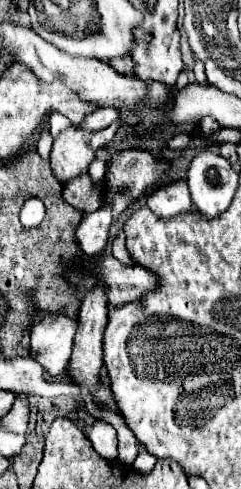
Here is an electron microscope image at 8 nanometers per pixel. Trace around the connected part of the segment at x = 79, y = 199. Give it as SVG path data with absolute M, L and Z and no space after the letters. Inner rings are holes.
M89 175L77 177L63 185L62 198L65 203L73 205L79 211L95 211L101 207L101 195L105 189L105 180L94 184Z

